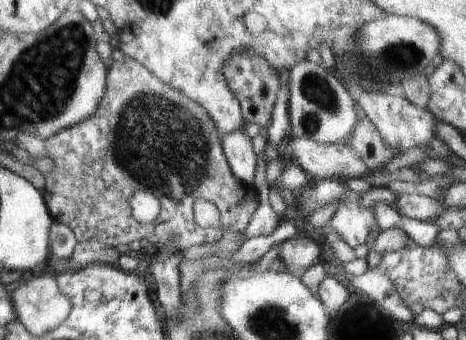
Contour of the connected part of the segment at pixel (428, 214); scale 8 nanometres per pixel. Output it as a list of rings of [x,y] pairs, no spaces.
[[[415,194],[398,196],[396,203],[397,211],[401,215],[420,221],[437,219],[444,210],[449,208],[443,205],[438,198]]]

